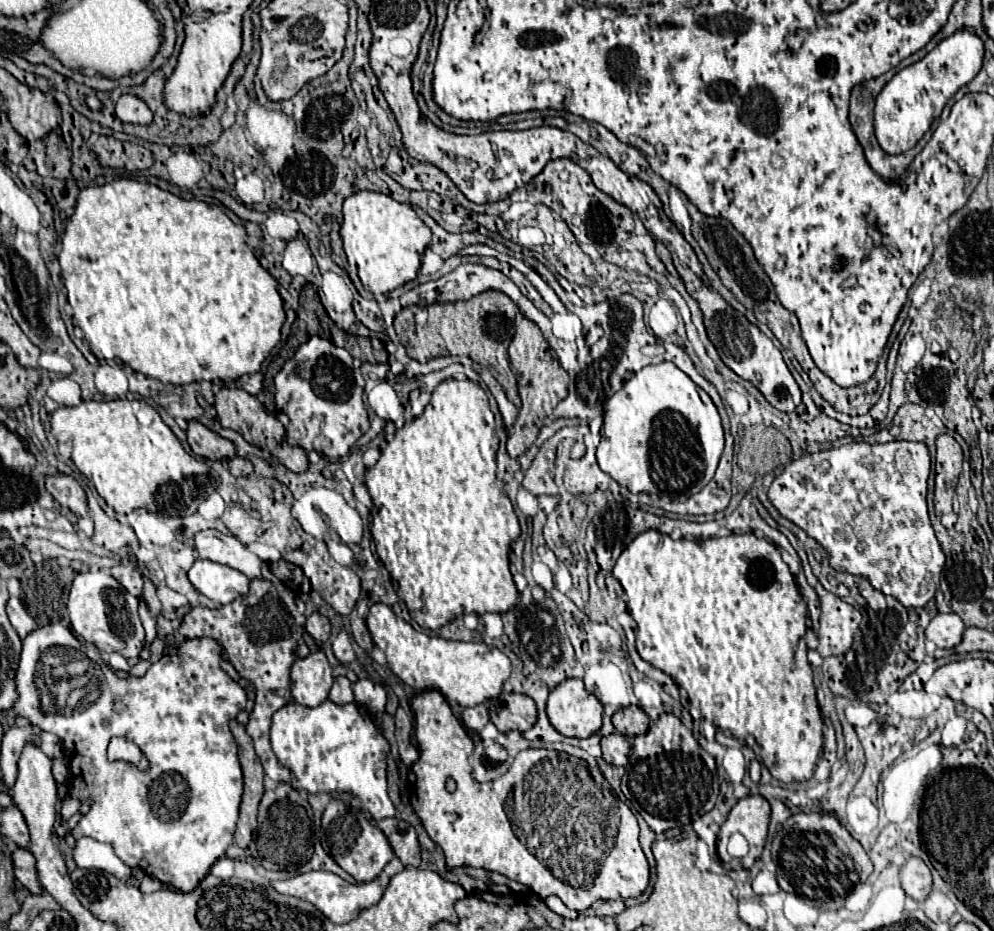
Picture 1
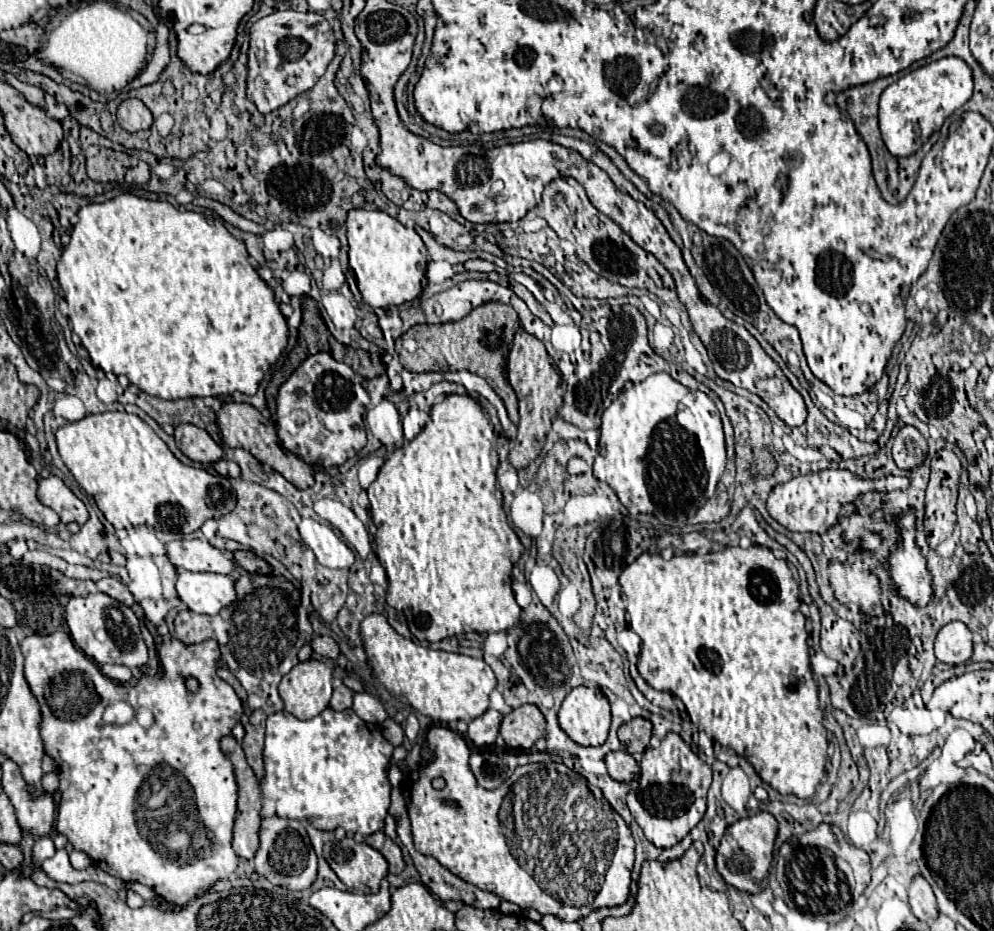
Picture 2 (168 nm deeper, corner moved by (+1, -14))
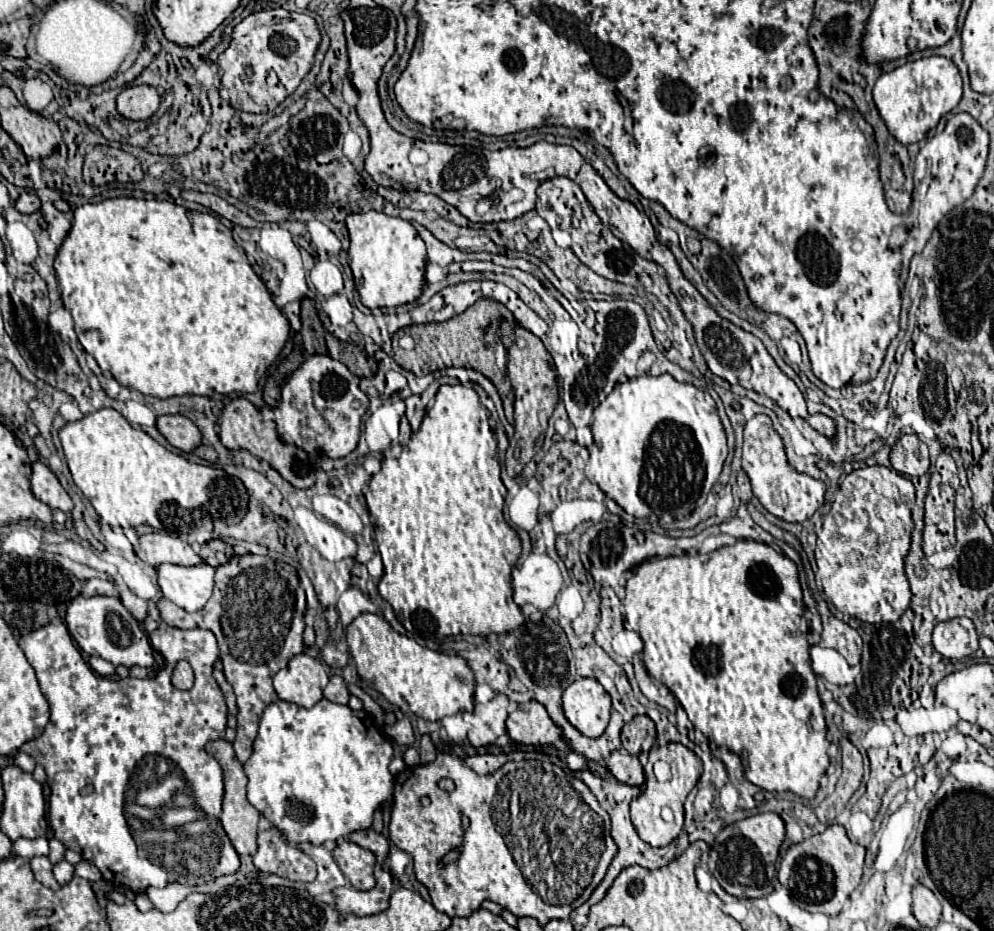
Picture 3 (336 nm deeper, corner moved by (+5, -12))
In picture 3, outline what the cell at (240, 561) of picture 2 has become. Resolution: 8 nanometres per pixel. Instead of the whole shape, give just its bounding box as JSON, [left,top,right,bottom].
[200,539,234,567]

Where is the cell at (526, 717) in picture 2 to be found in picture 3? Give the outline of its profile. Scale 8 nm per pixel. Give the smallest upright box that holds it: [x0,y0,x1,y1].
[506,701,560,745]

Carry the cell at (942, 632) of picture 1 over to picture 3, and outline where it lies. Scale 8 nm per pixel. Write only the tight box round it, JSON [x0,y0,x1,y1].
[932,617,978,661]

